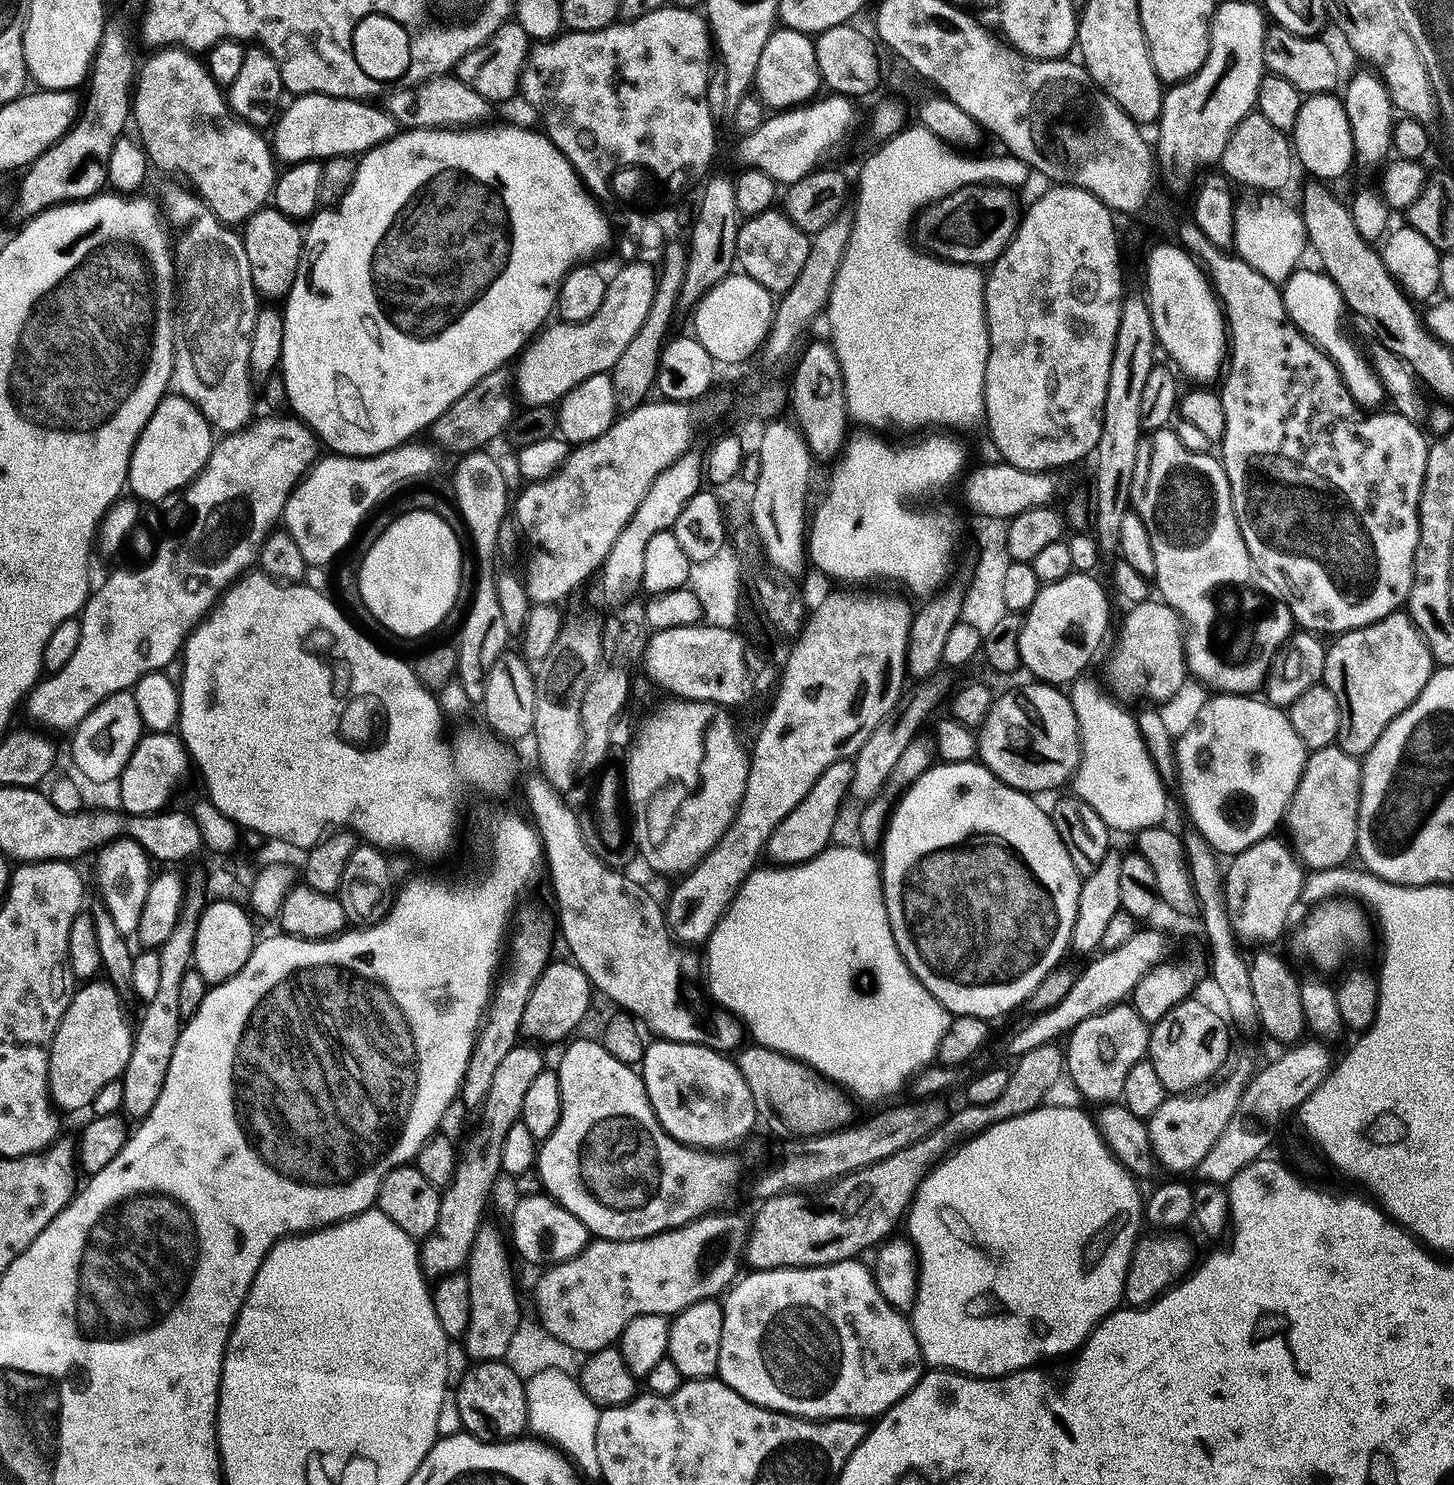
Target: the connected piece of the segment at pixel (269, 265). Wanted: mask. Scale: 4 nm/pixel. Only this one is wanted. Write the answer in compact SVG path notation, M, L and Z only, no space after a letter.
M269 206L243 225L242 239L246 246L246 258L250 258L250 274L254 278L257 293L268 302L283 301L298 278L306 247L305 229L282 214L279 208Z

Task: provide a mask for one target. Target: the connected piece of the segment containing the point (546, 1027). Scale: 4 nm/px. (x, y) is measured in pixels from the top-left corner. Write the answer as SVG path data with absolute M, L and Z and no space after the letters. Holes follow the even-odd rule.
M567 959L566 961L558 960L548 966L540 981L534 986L532 994L533 1001L548 1000L548 1004L542 1005L537 1012L527 1011L521 1022L521 1033L529 1041L539 1042L544 1046L559 1045L561 1043L559 1040L567 1041L569 1039L567 1036L571 1032L578 1031L584 1019L587 1018L588 1011L592 1008L592 996L594 997L590 978L586 978L583 970L575 962L569 962ZM536 1040L541 1040L541 1042Z

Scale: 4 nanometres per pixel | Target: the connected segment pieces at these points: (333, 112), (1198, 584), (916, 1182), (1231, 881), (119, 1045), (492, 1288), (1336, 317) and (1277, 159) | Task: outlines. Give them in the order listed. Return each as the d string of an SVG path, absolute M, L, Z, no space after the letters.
M297 96L291 102L292 105L289 103L283 109L274 128L274 155L284 166L304 164L308 160L329 162L335 156L360 158L398 134L395 118L372 102L339 100L329 96Z
M1165 430L1163 432L1151 433L1150 438L1144 438L1140 443L1138 450L1137 466L1134 471L1134 480L1132 488L1131 507L1146 522L1146 530L1150 534L1150 542L1154 546L1154 558L1156 559L1156 574L1154 577L1155 587L1160 587L1158 593L1159 599L1171 606L1171 608L1180 615L1184 621L1184 649L1188 655L1188 670L1193 677L1196 676L1204 684L1216 688L1220 694L1235 694L1246 696L1256 694L1265 687L1268 674L1272 670L1273 663L1277 656L1280 655L1285 644L1292 639L1294 635L1294 621L1290 606L1276 595L1276 587L1270 583L1270 578L1258 570L1254 558L1250 558L1250 550L1246 550L1246 538L1242 538L1242 530L1238 526L1238 518L1234 510L1232 501L1232 491L1228 475L1224 472L1223 463L1216 460L1212 454L1204 455L1202 453L1192 453L1179 440L1175 430Z
M1055 1043L1042 1045L1031 1050L1028 1056L1019 1057L1015 1061L1016 1068L1011 1069L1010 1086L1006 1086L994 1106L964 1106L961 1112L953 1111L948 1121L922 1142L869 1168L851 1172L817 1196L789 1194L763 1201L756 1224L754 1220L750 1228L747 1263L761 1272L776 1272L779 1268L825 1268L863 1257L863 1252L871 1253L895 1233L892 1231L899 1224L901 1227L920 1184L949 1153L996 1124L1022 1118L1045 1107L1047 1100L1044 1099L1051 1094L1052 1087L1066 1076L1066 1052L1058 1047Z
M1271 836L1262 843L1256 843L1244 852L1233 857L1229 870L1225 871L1225 896L1227 898L1227 912L1230 914L1231 928L1237 939L1243 944L1260 944L1256 946L1270 946L1286 930L1290 916L1296 906L1303 899L1306 870L1292 851L1291 845L1278 836Z
M88 982L84 988L75 993L72 997L72 1004L66 1010L61 1024L57 1028L56 1037L52 1041L52 1053L49 1058L49 1094L53 1105L61 1113L80 1112L91 1109L94 1098L102 1086L123 1077L126 1066L130 1062L132 1053L132 1041L134 1039L133 1021L128 1021L129 1010L125 1002L108 982Z
M491 1222L481 1227L476 1236L466 1275L470 1282L470 1326L462 1347L476 1364L503 1361L522 1321L520 1296L516 1293L516 1276L511 1272L512 1256L509 1241Z
M1297 270L1283 285L1284 305L1288 311L1288 318L1292 325L1311 340L1317 348L1326 353L1331 353L1332 348L1340 344L1340 356L1336 360L1336 368L1342 374L1356 403L1365 410L1376 410L1386 400L1384 381L1380 379L1375 367L1364 361L1362 353L1356 349L1354 341L1347 338L1344 330L1344 316L1346 317L1346 305L1338 286L1332 282L1323 271L1304 272Z
M1255 112L1246 117L1231 136L1220 166L1226 178L1235 185L1242 184L1258 190L1257 192L1276 194L1279 193L1278 190L1284 189L1294 176L1295 151L1287 133L1270 125L1264 116Z

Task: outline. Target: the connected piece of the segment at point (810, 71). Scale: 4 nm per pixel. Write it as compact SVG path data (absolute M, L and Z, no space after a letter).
M778 28L762 52L755 89L771 111L781 112L812 102L821 91L823 80L818 70L815 41L798 31Z

